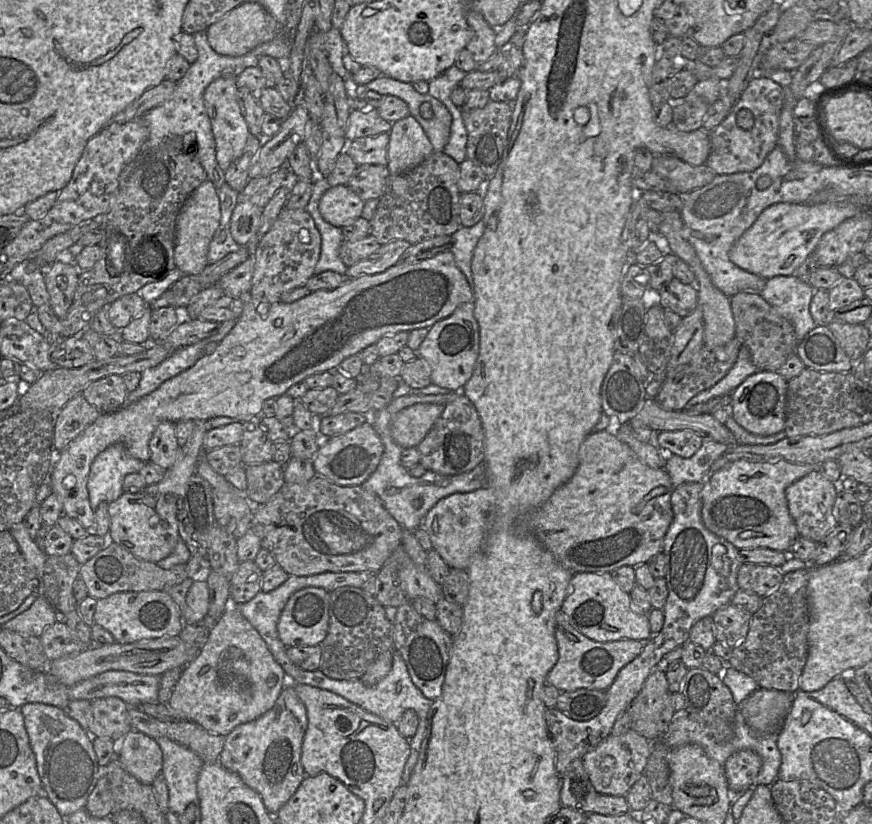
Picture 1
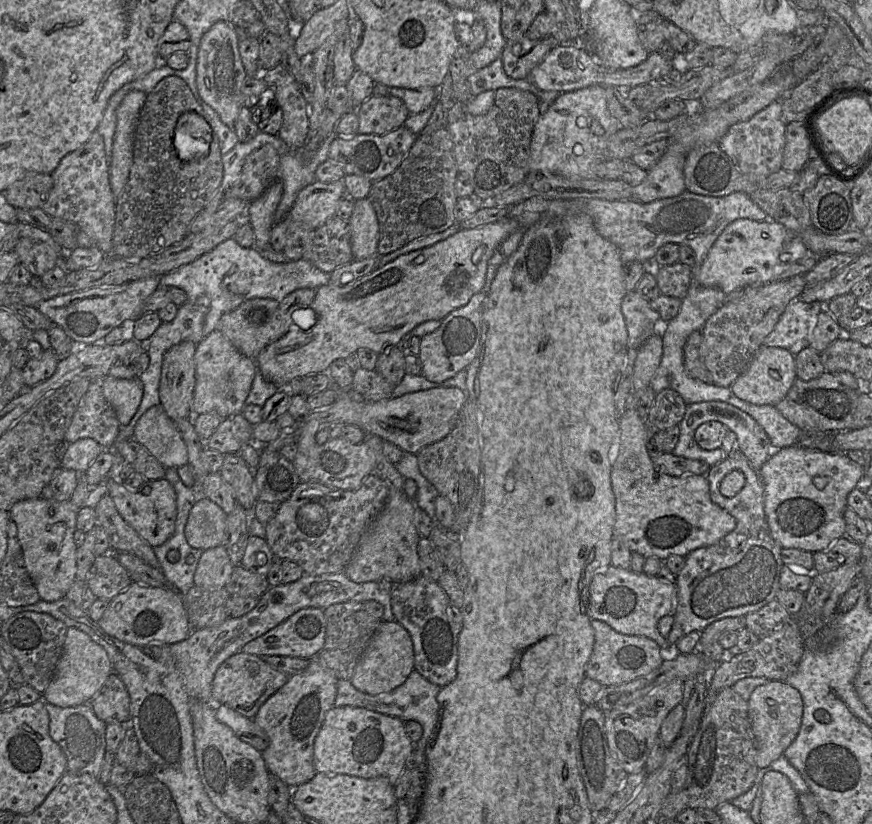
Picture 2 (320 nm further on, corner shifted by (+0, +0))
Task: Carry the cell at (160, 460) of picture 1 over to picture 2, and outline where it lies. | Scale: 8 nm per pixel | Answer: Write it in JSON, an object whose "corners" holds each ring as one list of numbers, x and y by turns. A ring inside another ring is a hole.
{"corners":[[183,341,172,346,164,355,159,384,160,405,174,422,194,417,191,406,196,347,192,341]]}

